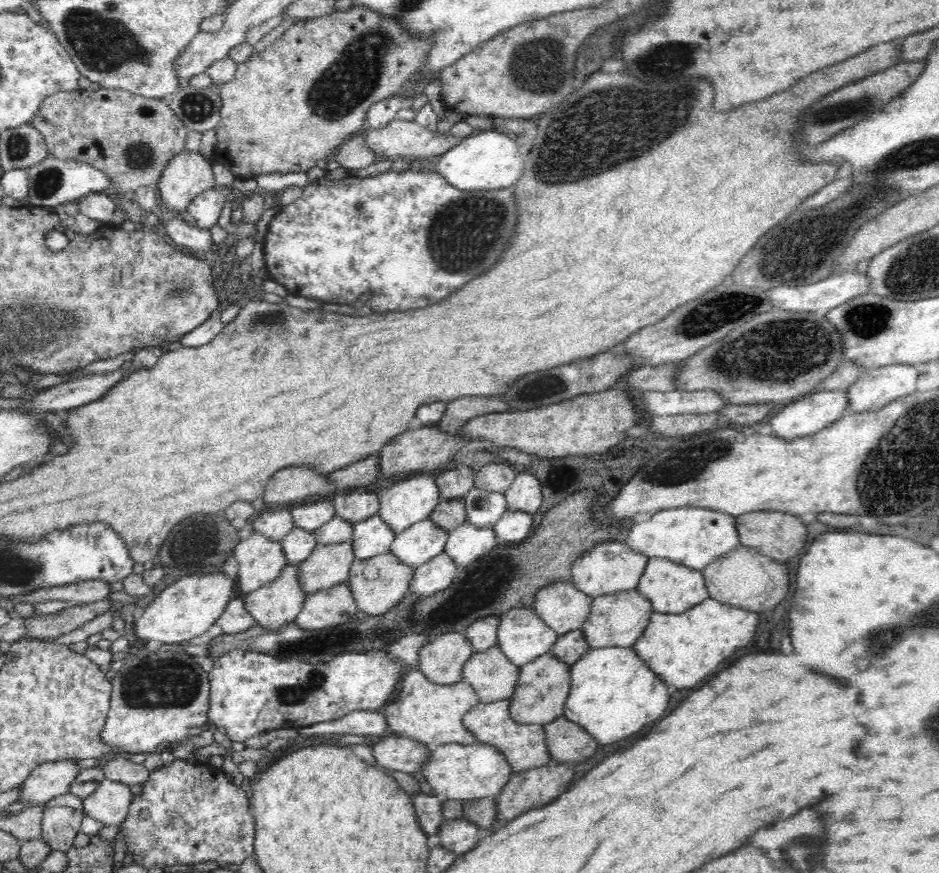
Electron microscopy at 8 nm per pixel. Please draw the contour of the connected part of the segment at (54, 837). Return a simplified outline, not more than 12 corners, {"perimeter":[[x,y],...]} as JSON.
{"perimeter":[[46,807],[41,839],[51,850],[74,847],[85,812]]}

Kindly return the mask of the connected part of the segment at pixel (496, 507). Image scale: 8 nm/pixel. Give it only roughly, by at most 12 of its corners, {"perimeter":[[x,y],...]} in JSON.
{"perimeter":[[475,487],[462,500],[466,521],[492,527],[509,510],[502,492]]}

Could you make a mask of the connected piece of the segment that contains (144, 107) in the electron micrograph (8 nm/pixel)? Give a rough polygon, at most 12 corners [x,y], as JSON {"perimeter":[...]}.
{"perimeter":[[119,89],[44,98],[49,154],[111,188],[160,180],[189,128],[169,97]]}

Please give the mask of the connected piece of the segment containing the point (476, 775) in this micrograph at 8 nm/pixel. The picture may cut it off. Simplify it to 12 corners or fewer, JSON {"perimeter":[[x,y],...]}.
{"perimeter":[[448,743],[419,770],[441,799],[495,797],[511,777],[501,750]]}

